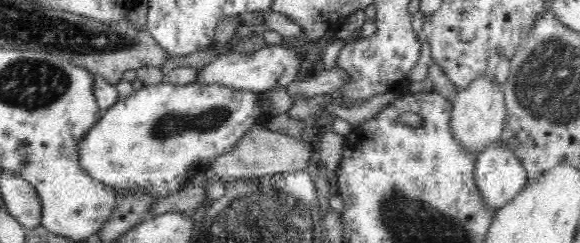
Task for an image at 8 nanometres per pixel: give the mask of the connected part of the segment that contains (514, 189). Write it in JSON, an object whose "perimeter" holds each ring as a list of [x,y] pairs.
{"perimeter":[[[501,140],[491,142],[478,155],[474,172],[485,206],[495,211],[510,202],[528,182],[521,160]]]}

